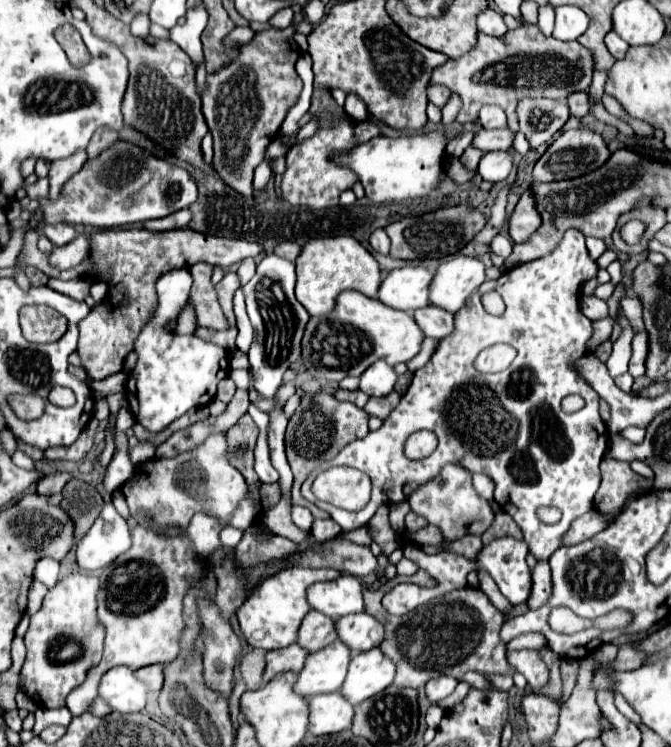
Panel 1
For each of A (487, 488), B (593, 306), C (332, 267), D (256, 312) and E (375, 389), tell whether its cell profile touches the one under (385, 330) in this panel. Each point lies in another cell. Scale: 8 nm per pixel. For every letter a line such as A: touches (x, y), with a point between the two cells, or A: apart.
A: apart
B: apart
C: touches (338, 296)
D: touches (302, 338)
E: touches (375, 362)

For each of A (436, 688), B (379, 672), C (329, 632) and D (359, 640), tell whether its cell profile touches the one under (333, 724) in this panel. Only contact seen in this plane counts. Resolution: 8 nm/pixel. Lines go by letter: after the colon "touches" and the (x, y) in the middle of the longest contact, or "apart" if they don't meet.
A: apart
B: touches (346, 698)
C: apart
D: apart

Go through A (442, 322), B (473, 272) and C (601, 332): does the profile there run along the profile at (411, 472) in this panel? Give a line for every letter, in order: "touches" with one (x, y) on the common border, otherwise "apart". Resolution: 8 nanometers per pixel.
A: touches (453, 328)
B: touches (468, 298)
C: touches (591, 337)

